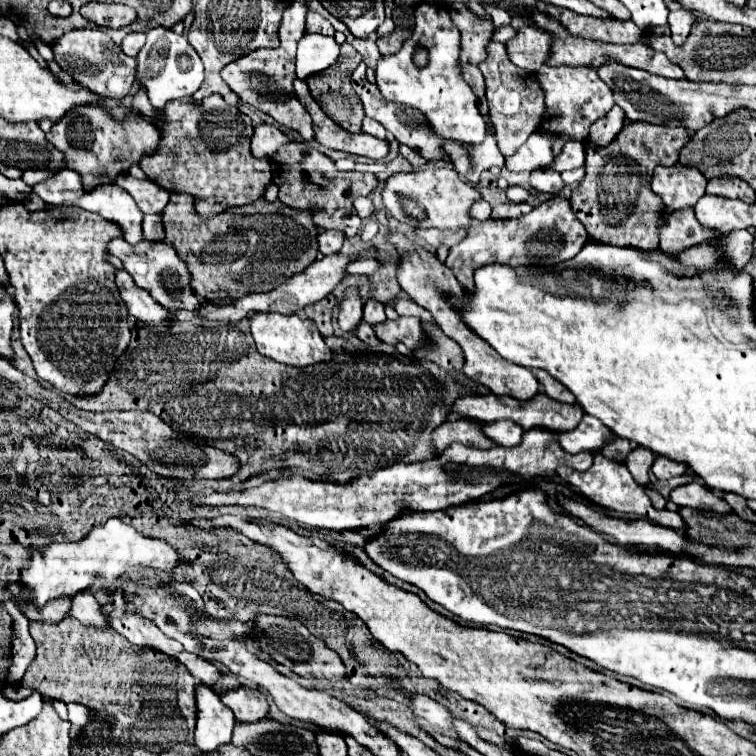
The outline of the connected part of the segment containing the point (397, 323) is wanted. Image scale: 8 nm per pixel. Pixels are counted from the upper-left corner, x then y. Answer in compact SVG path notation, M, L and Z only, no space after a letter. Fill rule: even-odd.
M398 317L394 321L386 319L384 323L378 323L374 331L378 339L390 345L396 345L398 341L402 341L408 349L424 345L424 333L420 329L420 319L416 317Z

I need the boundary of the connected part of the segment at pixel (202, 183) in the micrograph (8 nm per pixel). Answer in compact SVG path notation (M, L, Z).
M146 87L130 97L130 105L146 115L160 131L160 145L154 153L142 157L140 167L146 177L166 191L192 193L198 199L200 215L220 213L224 207L252 203L264 195L264 187L272 181L272 163L256 159L250 153L254 127L248 115L236 105L226 103L218 93L208 95L200 103L194 99L174 99L162 109L154 109L146 95Z

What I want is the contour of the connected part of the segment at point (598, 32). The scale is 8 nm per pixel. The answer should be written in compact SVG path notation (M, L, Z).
M546 5L546 13L552 15L562 27L572 35L584 39L598 39L606 43L636 43L642 31L632 21L614 21L614 19L596 19L590 15L578 15L564 7Z

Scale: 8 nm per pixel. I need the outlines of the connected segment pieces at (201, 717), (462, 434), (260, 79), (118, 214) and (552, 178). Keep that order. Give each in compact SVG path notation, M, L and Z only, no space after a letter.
M198 685L196 707L198 707L196 747L202 753L212 753L220 745L230 743L236 725L234 713L220 701L220 697L208 685Z
M460 417L456 421L444 421L440 427L434 429L432 441L434 441L436 451L444 451L456 441L468 447L476 447L476 449L494 447L494 441L486 437L486 433L482 431L482 423L472 421L468 417Z
M292 3L292 7L284 13L284 19L282 19L284 35L280 35L280 47L278 49L256 49L244 57L238 57L232 63L228 63L220 71L220 75L242 101L246 101L248 105L274 117L280 125L298 131L306 141L310 141L310 139L314 139L312 119L310 119L308 111L300 105L300 101L296 99L296 93L292 89L292 81L296 79L296 71L294 71L296 43L304 35L306 11L308 11L306 5Z
M108 183L108 185L100 185L94 191L90 191L88 195L84 195L84 199L62 205L46 204L44 210L53 211L66 206L78 206L100 213L104 219L120 223L124 227L124 239L128 243L138 243L142 239L142 217L144 213L138 209L136 201L132 199L132 195L128 191L124 191L122 187L118 187L116 183Z
M536 169L536 171L532 171L530 185L532 185L532 189L536 189L540 193L552 193L552 195L556 195L564 187L564 183L560 179L560 173L554 171L554 169Z

